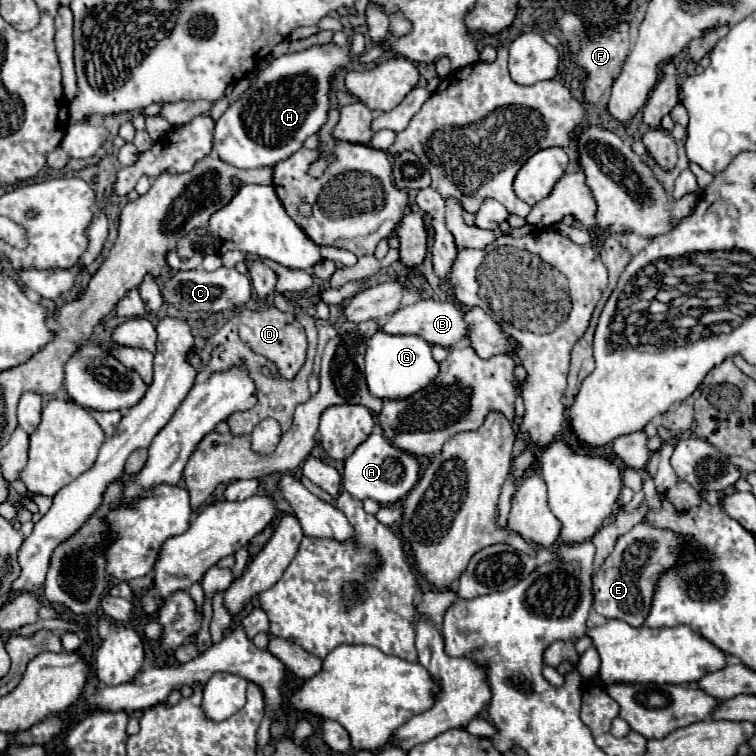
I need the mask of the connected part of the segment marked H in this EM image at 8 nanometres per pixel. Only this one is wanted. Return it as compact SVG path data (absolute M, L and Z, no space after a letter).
M351 43L347 47L325 45L311 47L301 53L287 53L273 59L267 65L267 69L259 73L257 81L219 117L215 133L215 151L219 159L233 167L271 167L279 159L287 159L287 155L293 155L303 145L303 141L325 123L329 109L327 93L331 89L331 79L341 67L345 67L351 61L349 49Z

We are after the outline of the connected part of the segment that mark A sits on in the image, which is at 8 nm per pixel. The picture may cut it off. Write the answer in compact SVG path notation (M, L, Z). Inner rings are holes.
M373 431L355 451L345 459L343 489L353 499L375 499L381 505L403 499L419 479L419 461L415 455L393 447L379 431Z

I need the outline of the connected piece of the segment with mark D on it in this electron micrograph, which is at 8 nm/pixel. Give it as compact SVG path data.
M267 307L267 309L237 309L241 321L239 321L239 337L241 341L257 355L265 357L267 361L271 361L277 367L277 373L291 381L297 377L297 373L301 371L303 363L305 363L305 355L307 355L307 335L303 325L297 321L295 313L283 313L277 307Z

